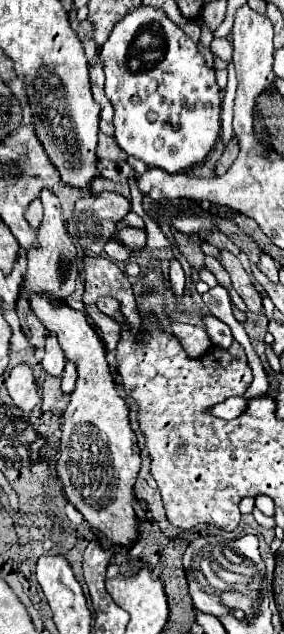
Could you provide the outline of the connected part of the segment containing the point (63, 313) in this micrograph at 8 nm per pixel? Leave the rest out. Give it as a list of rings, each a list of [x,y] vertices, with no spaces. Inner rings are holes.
[[[31,295],[29,305],[43,327],[59,337],[67,361],[75,363],[79,373],[77,387],[61,417],[63,435],[57,473],[63,491],[93,529],[105,533],[117,545],[129,545],[137,539],[133,485],[141,457],[137,453],[137,439],[129,427],[129,407],[117,393],[107,363],[107,351],[95,329],[87,323],[85,313],[71,309],[65,301],[47,299],[47,295]]]

